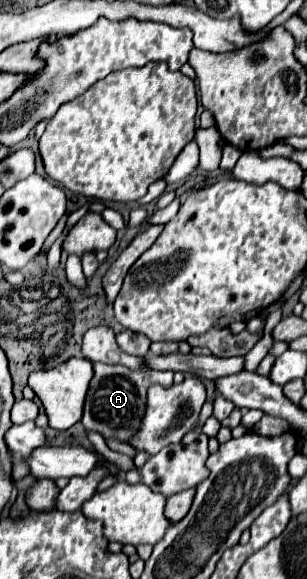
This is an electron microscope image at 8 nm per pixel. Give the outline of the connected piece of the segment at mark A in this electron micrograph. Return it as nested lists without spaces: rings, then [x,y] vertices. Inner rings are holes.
[[[93,365],[95,375],[89,385],[89,393],[85,397],[85,413],[83,413],[83,427],[87,431],[97,431],[105,439],[119,439],[129,441],[141,429],[145,407],[147,407],[147,389],[155,383],[163,387],[173,385],[173,371],[155,371],[155,369],[139,369],[129,371],[123,365]]]

